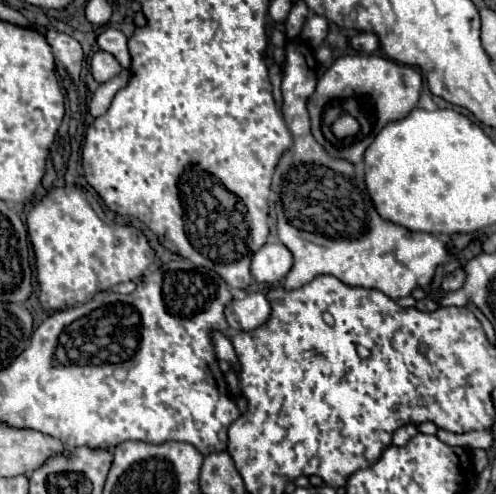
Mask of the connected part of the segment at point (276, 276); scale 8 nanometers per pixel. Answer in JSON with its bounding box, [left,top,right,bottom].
[252,243,292,283]

